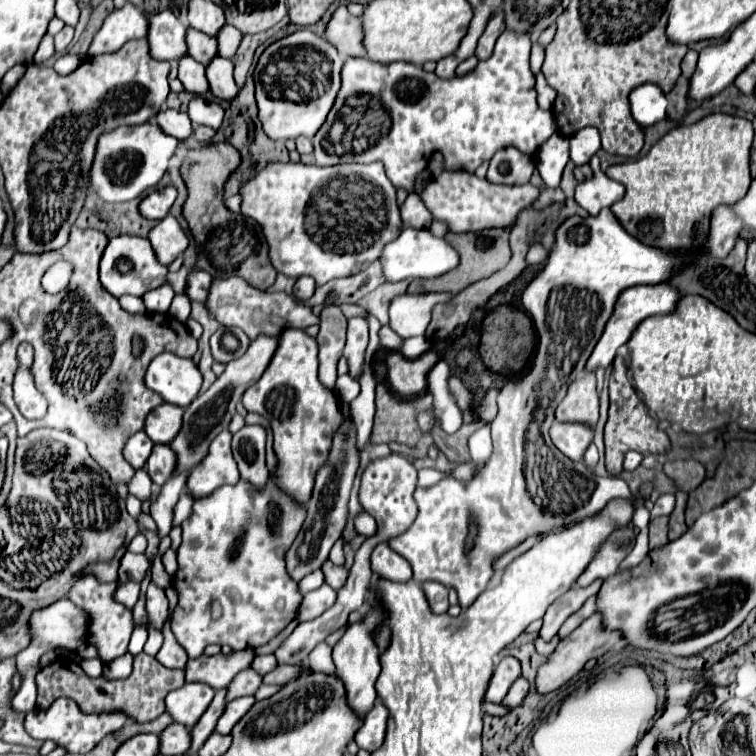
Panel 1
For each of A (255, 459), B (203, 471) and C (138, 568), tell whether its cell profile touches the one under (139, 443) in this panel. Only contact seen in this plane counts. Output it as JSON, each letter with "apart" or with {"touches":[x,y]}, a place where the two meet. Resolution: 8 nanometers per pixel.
{"A":"apart","B":"apart","C":"apart"}

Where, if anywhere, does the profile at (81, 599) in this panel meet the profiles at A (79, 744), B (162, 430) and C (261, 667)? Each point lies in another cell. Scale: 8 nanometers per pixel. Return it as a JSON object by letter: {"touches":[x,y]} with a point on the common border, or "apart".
{"A":"apart","B":"apart","C":"apart"}

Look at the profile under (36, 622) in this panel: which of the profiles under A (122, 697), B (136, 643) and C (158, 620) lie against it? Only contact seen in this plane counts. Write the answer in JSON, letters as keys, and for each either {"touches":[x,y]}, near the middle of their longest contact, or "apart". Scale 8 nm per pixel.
{"A":{"touches":[36,688]},"B":"apart","C":"apart"}

